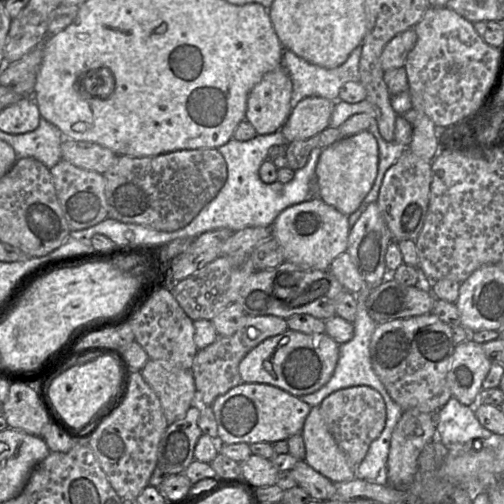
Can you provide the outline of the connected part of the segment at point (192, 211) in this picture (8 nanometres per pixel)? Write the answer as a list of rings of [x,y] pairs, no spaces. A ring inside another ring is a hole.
[[[216,148],[185,149],[147,157],[117,155],[115,162],[105,173],[103,173],[103,175],[105,178],[105,195],[108,204],[109,218],[123,223],[144,225],[158,231],[173,232],[187,226],[198,215],[203,207],[217,195],[227,179],[227,164],[224,157]]]

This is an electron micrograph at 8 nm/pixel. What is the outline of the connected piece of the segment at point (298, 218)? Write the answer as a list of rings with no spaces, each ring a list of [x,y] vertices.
[[[319,196],[284,209],[271,225],[272,237],[281,246],[285,262],[316,270],[328,270],[331,262],[346,252],[349,232],[348,216],[325,203]]]

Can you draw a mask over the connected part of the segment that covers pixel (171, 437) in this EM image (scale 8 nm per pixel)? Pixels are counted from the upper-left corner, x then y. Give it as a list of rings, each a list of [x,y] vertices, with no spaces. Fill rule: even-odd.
[[[197,401],[185,416],[165,430],[157,452],[157,465],[165,475],[184,473],[194,460],[194,448],[203,434],[198,426],[201,405]]]

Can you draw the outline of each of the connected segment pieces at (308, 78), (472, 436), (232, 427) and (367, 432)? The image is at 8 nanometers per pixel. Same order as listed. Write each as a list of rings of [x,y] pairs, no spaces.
[[[362,43],[337,68],[326,69],[307,62],[290,50],[284,50],[282,67],[292,81],[293,102],[306,97],[322,97],[336,102],[339,91],[347,82],[360,82],[359,63]]]
[[[453,396],[437,411],[435,419],[437,439],[445,446],[496,436],[480,424],[474,407],[462,404]]]
[[[242,383],[217,397],[211,405],[218,429],[219,444],[247,443],[249,445],[288,440],[302,433],[311,406],[299,397],[272,385]]]
[[[354,386],[333,392],[320,405],[322,417],[348,462],[358,466],[370,444],[382,433],[387,419],[386,404],[380,393],[370,386]]]

